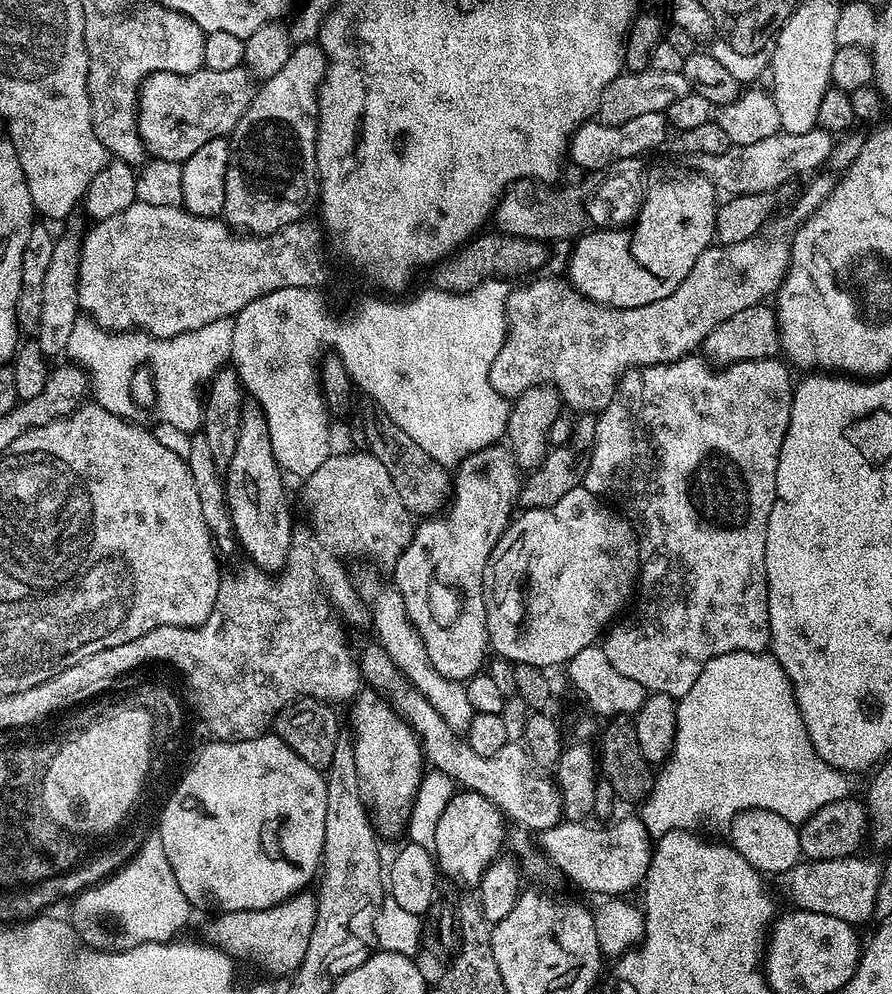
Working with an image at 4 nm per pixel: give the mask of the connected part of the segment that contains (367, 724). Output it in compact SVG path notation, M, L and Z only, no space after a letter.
M364 690L355 697L352 708L352 749L354 750L354 766L358 776L360 797L370 809L374 817L375 827L379 835L396 836L405 831L406 821L412 813L412 803L416 797L416 788L426 771L424 749L420 746L420 737L399 714L393 710L392 705L385 702L377 693Z

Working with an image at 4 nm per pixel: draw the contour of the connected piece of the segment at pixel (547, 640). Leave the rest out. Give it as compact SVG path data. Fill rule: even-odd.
M583 486L570 490L568 494L563 495L558 502L549 508L530 508L521 511L509 523L508 529L504 532L503 539L505 541L516 540L516 549L498 546L489 554L488 566L491 575L487 577L486 587L484 589L488 642L491 651L493 653L496 652L495 655L497 657L510 660L513 665L529 664L535 668L543 668L545 670L551 669L551 664L567 665L568 660L574 658L574 654L578 654L578 650L593 647L601 639L605 629L625 611L625 609L623 610L624 603L627 602L628 595L631 592L633 595L634 585L637 583L638 573L640 571L640 546L636 542L636 534L632 531L631 524L624 519L623 515L617 514L605 501L595 496L594 493L587 492Z

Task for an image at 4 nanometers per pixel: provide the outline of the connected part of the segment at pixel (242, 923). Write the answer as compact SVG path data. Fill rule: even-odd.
M301 890L289 900L253 912L220 912L217 920L208 924L207 943L233 958L241 956L261 964L276 976L291 977L306 958L306 946L310 946L310 934L316 921L316 897L311 891Z

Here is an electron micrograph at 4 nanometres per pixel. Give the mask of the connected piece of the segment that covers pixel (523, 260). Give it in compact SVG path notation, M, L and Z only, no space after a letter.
M505 234L477 235L463 247L445 257L432 270L433 285L450 293L466 293L479 286L482 280L518 278L530 272L536 272L548 260L549 246L543 239L522 238Z

